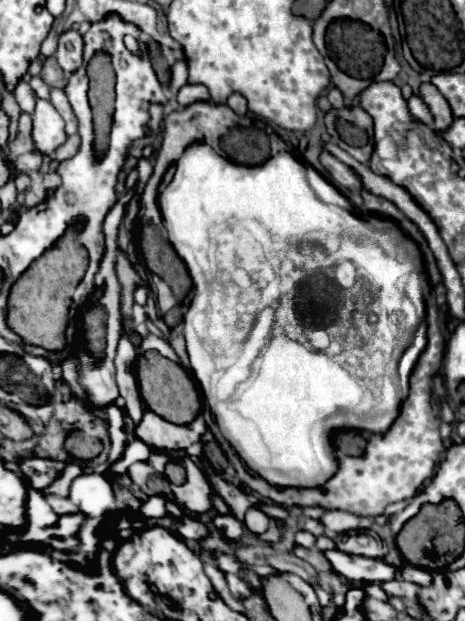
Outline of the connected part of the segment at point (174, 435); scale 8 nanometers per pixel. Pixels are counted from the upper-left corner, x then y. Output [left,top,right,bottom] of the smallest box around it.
[136,410,206,450]

